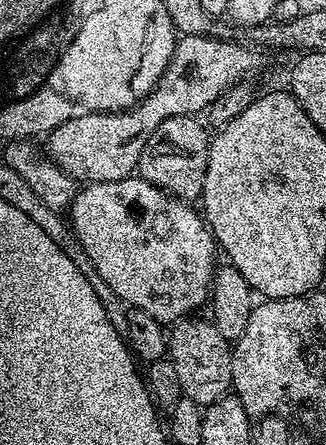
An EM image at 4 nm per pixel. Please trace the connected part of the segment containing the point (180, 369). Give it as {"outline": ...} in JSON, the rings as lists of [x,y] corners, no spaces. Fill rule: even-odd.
{"outline":[[[184,318],[176,320],[169,328],[167,350],[171,365],[177,370],[183,395],[200,406],[217,402],[232,391],[231,350],[232,341],[226,340],[210,319]]]}

